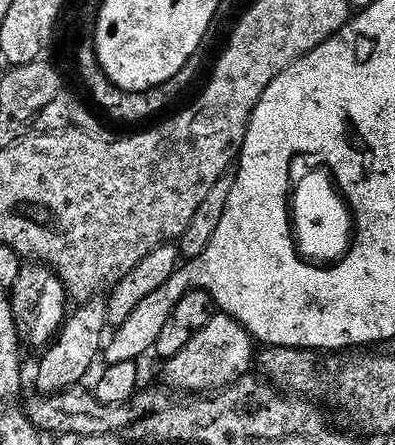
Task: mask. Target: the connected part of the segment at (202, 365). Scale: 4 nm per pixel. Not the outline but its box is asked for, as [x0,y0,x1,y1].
[165,313,256,393]

